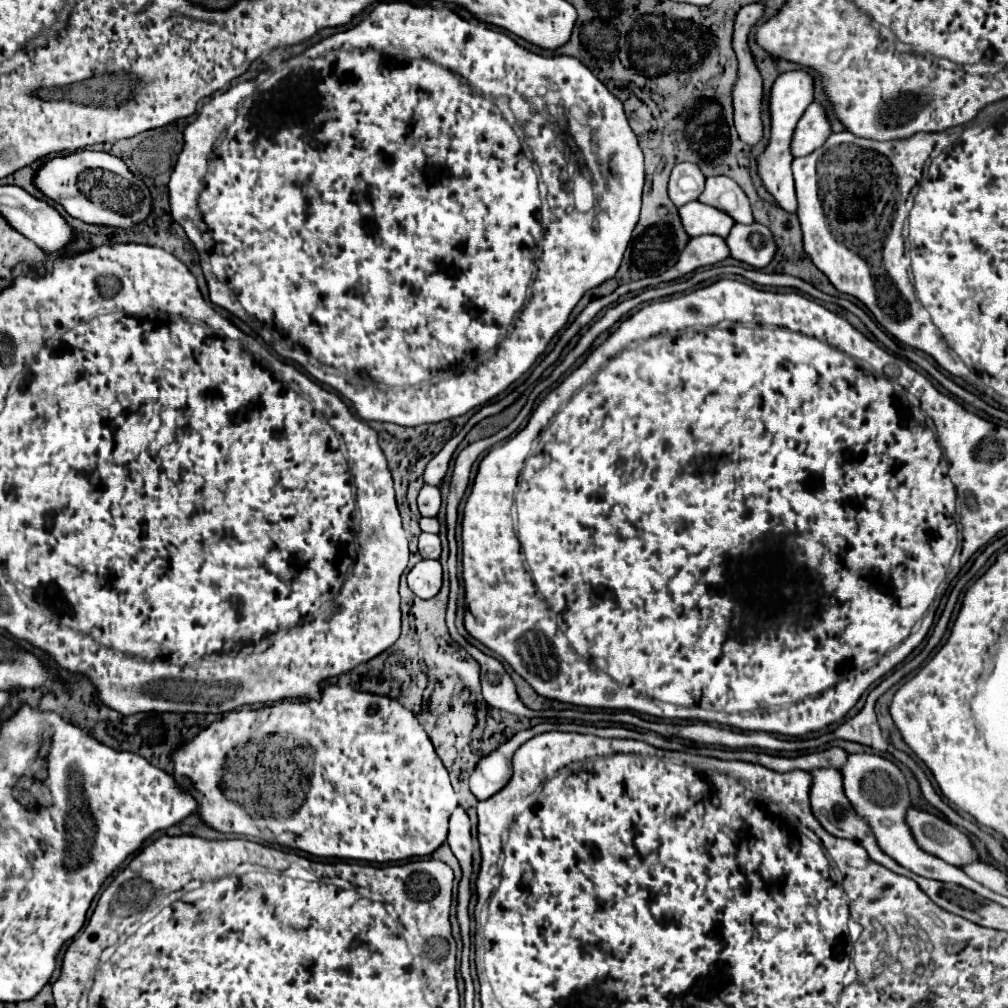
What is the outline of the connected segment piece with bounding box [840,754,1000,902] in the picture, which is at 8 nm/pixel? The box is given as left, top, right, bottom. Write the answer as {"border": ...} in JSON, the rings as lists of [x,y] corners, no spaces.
{"border":[[[850,754],[846,764],[840,768],[840,774],[844,780],[846,798],[850,800],[856,814],[868,824],[868,828],[874,834],[882,852],[886,852],[900,866],[908,868],[910,872],[914,872],[918,876],[938,880],[938,882],[958,884],[986,900],[1000,902],[1000,896],[996,892],[988,892],[988,888],[984,888],[982,884],[968,880],[968,876],[964,876],[964,872],[960,872],[960,868],[944,864],[944,860],[936,860],[934,856],[920,852],[920,848],[916,848],[916,844],[912,844],[912,834],[908,834],[908,828],[904,824],[904,812],[910,808],[910,798],[908,798],[904,774],[898,770],[896,764],[892,764],[890,760],[876,754]]]}

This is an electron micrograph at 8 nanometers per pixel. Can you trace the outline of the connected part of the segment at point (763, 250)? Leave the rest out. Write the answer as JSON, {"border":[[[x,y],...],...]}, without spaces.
{"border":[[[734,224],[730,234],[726,236],[726,246],[730,250],[730,258],[744,262],[752,268],[764,268],[770,264],[776,254],[776,244],[772,240],[772,232],[762,224]]]}

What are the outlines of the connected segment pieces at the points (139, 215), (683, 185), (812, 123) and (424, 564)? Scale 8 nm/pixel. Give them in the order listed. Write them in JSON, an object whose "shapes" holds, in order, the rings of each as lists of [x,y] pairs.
{"shapes":[[[[78,150],[68,156],[56,156],[38,168],[32,182],[44,196],[62,204],[72,218],[88,224],[132,228],[146,220],[152,210],[152,196],[144,182],[138,180],[120,158],[106,152]]],[[[682,162],[676,164],[670,176],[670,184],[668,184],[668,196],[676,206],[684,206],[692,200],[698,200],[698,196],[704,190],[704,174],[700,172],[700,168],[696,168],[696,164],[690,162]]],[[[812,102],[802,118],[798,120],[798,126],[792,136],[792,156],[806,156],[820,148],[826,138],[830,136],[830,124],[826,118],[824,108],[818,102]]],[[[420,560],[406,576],[408,588],[418,598],[432,598],[440,590],[442,584],[442,566],[438,560]]]]}

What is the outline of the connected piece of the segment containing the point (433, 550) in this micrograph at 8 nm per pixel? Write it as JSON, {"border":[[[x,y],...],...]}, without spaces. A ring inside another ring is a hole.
{"border":[[[420,534],[418,538],[418,552],[422,558],[438,558],[440,556],[440,538],[438,534]]]}

